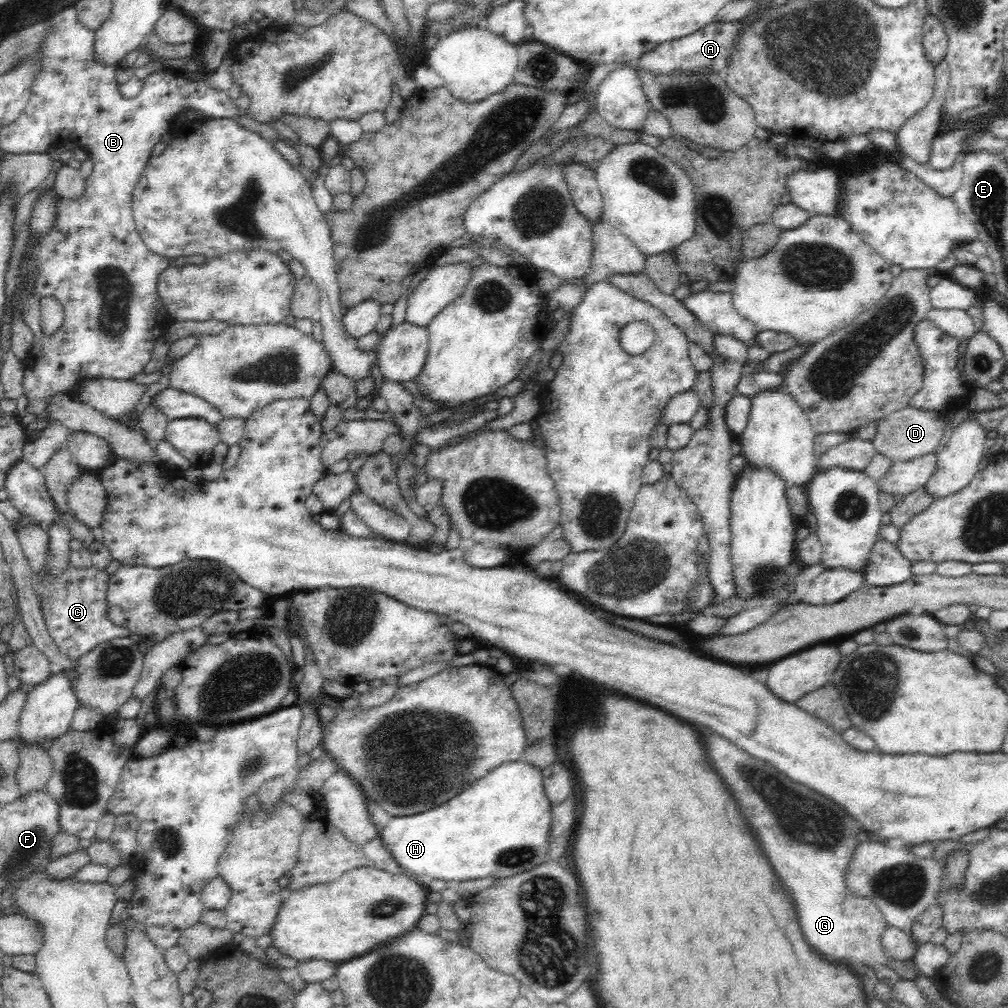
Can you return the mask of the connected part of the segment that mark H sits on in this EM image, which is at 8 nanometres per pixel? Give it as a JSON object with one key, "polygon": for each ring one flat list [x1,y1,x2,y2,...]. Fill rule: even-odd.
{"polygon":[[528,762,502,764,452,800,428,812,391,817,388,825,379,832,381,841,405,873,421,880,440,879,454,885,464,880,506,878,527,871,548,860,546,839,552,822,552,806,544,794,541,772]]}

